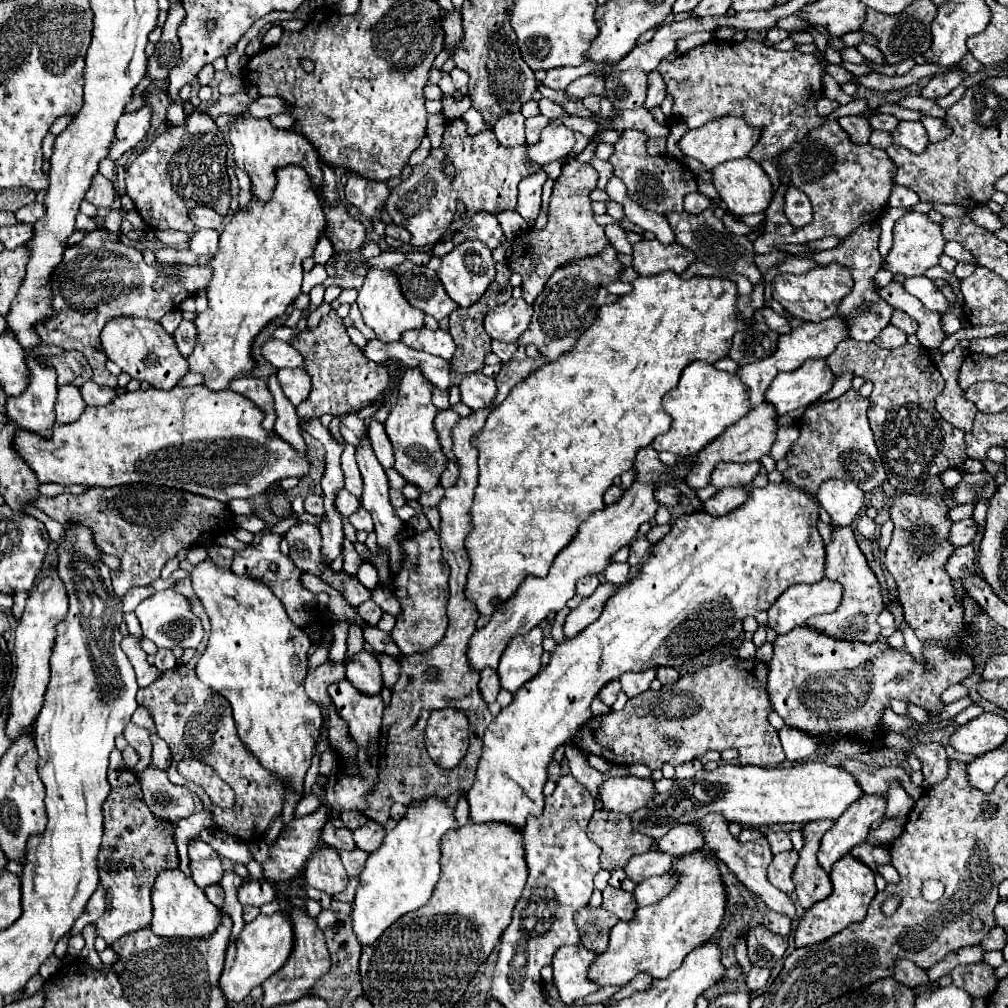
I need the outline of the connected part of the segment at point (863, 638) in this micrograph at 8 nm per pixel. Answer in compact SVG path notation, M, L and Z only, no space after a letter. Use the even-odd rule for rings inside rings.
M834 526L834 538L826 546L825 577L832 578L832 581L841 583L844 589L844 598L832 614L816 616L808 620L808 626L818 630L820 634L838 638L838 640L848 640L848 642L866 642L872 644L880 636L880 626L876 622L878 614L884 610L884 600L882 600L882 590L880 582L870 570L864 554L860 552L856 538L850 528L836 528Z

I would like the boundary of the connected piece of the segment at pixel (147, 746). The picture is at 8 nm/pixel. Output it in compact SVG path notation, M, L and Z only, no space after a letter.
M128 724L126 728L124 728L124 738L128 740L128 744L140 754L140 762L138 762L138 766L134 768L136 772L142 772L142 770L146 770L144 768L144 764L148 764L148 760L150 760L150 752L152 752L152 744L150 744L150 732L148 730L144 730L144 728L138 728L138 726L134 726L134 724Z

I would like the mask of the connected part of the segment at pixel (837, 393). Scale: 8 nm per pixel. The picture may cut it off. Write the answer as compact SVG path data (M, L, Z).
M845 372L842 376L839 376L835 379L835 382L831 388L831 390L823 395L819 402L830 401L840 397L846 391L848 391L852 387L852 381L854 376L849 372Z

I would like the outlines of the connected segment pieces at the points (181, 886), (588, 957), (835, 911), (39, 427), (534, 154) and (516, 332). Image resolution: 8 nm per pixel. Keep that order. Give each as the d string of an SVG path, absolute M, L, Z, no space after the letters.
M162 870L158 874L156 884L152 886L152 932L156 936L164 938L210 938L216 932L216 926L220 924L220 910L208 902L204 892L192 882L192 878L186 878L180 870Z
M582 944L564 946L556 952L556 956L552 960L554 984L556 984L564 1004L570 1006L576 1000L586 998L588 994L600 990L600 986L596 986L588 978L588 970L594 960L596 960L596 952L588 950Z
M846 854L844 858L840 858L836 862L836 866L830 872L832 876L832 894L828 898L824 898L824 902L814 904L810 910L806 910L800 920L798 920L798 928L794 934L796 946L808 946L808 944L816 944L826 940L828 936L838 934L840 930L844 930L846 926L864 920L866 910L870 900L876 896L876 884L874 884L874 870L864 866L858 858L854 858L852 854Z
M26 356L30 366L30 386L24 394L8 398L6 414L20 426L46 438L52 434L54 402L56 402L56 372L38 366L38 358Z
M554 120L542 130L538 144L526 146L526 158L532 164L544 166L548 162L564 158L566 154L570 154L572 148L574 148L574 132L562 126L560 120Z
M510 298L508 302L496 306L484 318L486 332L500 342L516 342L520 334L526 332L532 318L532 306L522 298Z

